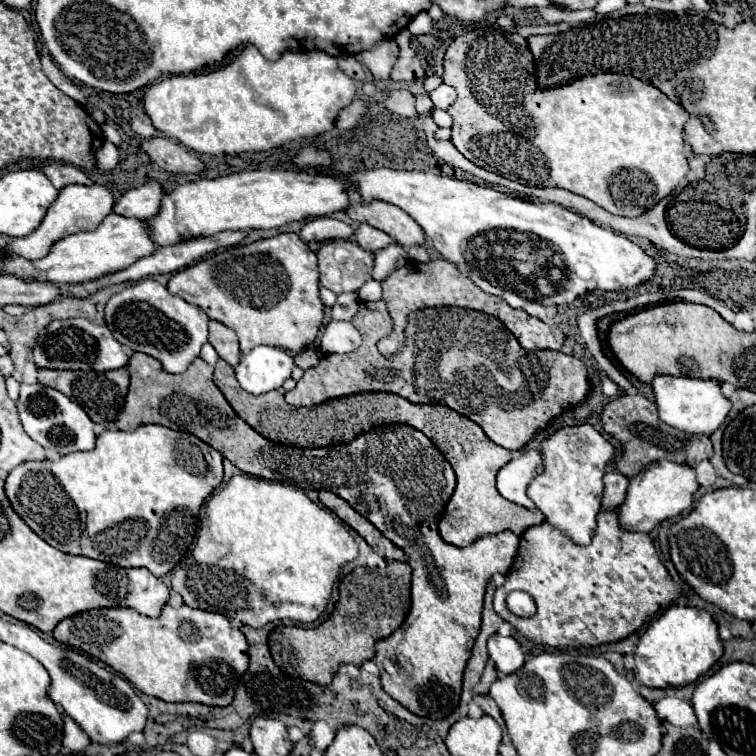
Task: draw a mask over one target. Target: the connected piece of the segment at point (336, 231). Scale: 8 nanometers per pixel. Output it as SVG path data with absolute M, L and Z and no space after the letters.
M314 218L304 224L300 238L304 242L326 242L326 240L348 240L354 230L336 218Z

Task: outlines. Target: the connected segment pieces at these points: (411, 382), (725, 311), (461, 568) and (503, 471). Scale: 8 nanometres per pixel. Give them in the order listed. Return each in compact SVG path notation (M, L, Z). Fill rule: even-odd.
M384 300L360 302L352 324L362 334L362 346L350 354L324 354L314 368L304 372L298 386L284 394L288 404L314 406L332 398L360 392L392 392L412 404L444 404L476 422L498 446L506 450L520 450L538 432L538 428L546 428L546 424L564 408L580 404L590 388L586 380L586 366L578 358L556 350L528 352L498 318L484 312L440 306L410 314L406 326L406 344L394 360L386 360L376 348L378 340L392 332L392 318Z
M680 288L680 290L672 290L668 292L668 298L674 298L674 300L686 300L686 302L696 302L696 304L704 304L704 306L710 306L714 308L724 320L732 322L734 320L734 312L716 296L708 294L706 290L702 288Z
M134 352L128 360L128 372L130 372L130 386L126 394L126 402L116 418L116 426L120 430L134 430L142 424L162 424L172 430L192 432L212 448L216 448L224 458L228 458L236 468L240 468L246 474L252 474L256 478L276 480L282 484L300 486L304 490L332 490L336 496L344 498L358 514L362 514L366 520L370 520L388 540L392 540L396 546L400 546L410 556L412 566L412 608L402 626L388 638L376 642L376 664L380 666L380 678L384 684L384 690L402 702L404 708L408 708L412 714L432 720L442 720L450 716L460 702L462 692L462 674L468 662L468 656L472 654L474 640L480 632L480 616L482 616L482 604L484 604L484 592L486 584L490 582L494 572L508 572L512 566L512 560L518 552L520 538L514 532L500 532L492 536L482 536L474 544L466 548L456 548L450 544L444 544L438 534L438 520L442 516L442 510L446 502L450 500L456 476L452 466L446 462L442 452L432 444L430 438L426 438L420 430L406 426L406 424L390 424L380 426L370 432L360 434L350 444L338 444L326 448L290 448L282 444L274 444L260 434L256 434L236 412L230 408L218 386L212 382L214 366L204 362L202 358L196 358L190 368L182 374L170 374L162 368L160 360L154 356L148 356L144 352ZM394 654L404 654L412 666L412 682L410 684L394 684L388 676L388 672L382 668L382 660L390 658Z
M524 448L520 456L512 458L506 466L500 468L496 478L498 492L510 502L534 510L534 504L530 502L526 488L536 476L536 472L540 472L540 452L534 448Z

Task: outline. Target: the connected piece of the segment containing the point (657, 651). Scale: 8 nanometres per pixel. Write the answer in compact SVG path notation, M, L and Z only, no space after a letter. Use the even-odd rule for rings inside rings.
M670 606L660 618L652 620L648 630L640 636L636 644L636 652L634 652L634 658L636 658L634 676L640 684L648 688L686 686L686 684L696 682L702 674L706 674L720 660L722 652L724 652L724 646L718 636L718 624L712 620L712 616L706 610L692 608L692 606Z

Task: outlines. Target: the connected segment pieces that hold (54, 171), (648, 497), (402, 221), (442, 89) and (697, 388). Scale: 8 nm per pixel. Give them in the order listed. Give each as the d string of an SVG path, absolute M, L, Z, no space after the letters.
M54 162L54 164L46 164L40 166L40 170L52 180L52 184L62 190L68 184L82 184L82 186L92 186L92 178L86 176L86 172L70 166L70 164L62 164L62 162Z
M658 460L648 464L648 468L640 470L628 486L628 496L624 504L618 508L620 526L624 530L634 532L650 532L656 524L666 518L678 516L684 510L690 510L694 504L694 494L700 488L696 480L696 470L688 464L678 464L670 460Z
M350 190L352 204L348 206L346 214L356 222L366 222L396 240L402 248L422 246L424 244L424 230L400 208L394 204L374 200L372 204L360 204L360 196Z
M440 84L432 94L430 94L432 102L434 102L434 108L442 108L442 110L448 110L454 100L456 100L456 90L448 84Z
M656 376L652 380L654 388L654 402L660 412L660 420L664 420L668 426L680 428L686 434L706 434L712 436L722 422L726 420L732 404L730 400L722 394L718 380L696 380L688 376Z

